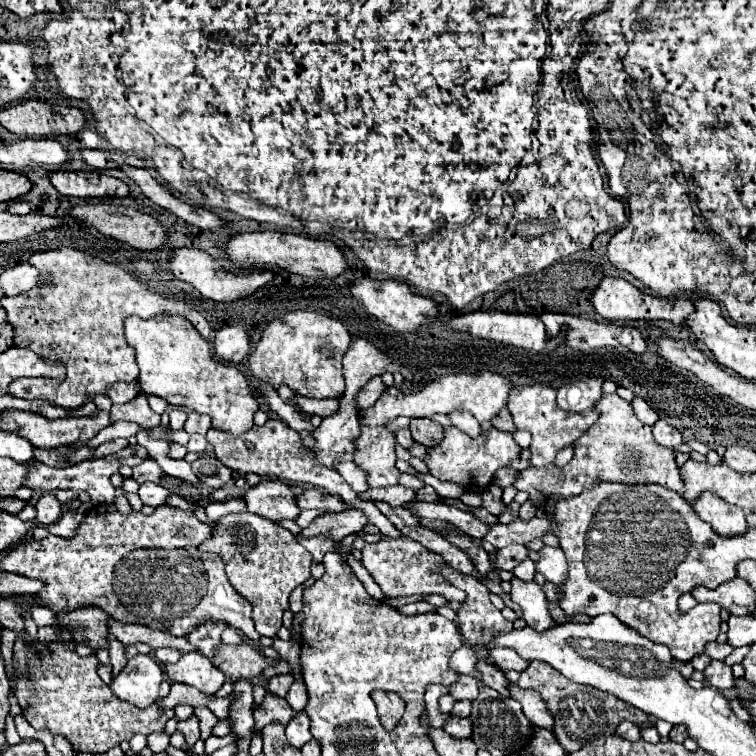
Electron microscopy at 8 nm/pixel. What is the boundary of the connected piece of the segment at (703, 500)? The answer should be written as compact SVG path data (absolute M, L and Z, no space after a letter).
M704 492L704 496L696 500L694 510L720 536L742 536L748 532L744 512L738 506L732 506L718 498L714 492Z

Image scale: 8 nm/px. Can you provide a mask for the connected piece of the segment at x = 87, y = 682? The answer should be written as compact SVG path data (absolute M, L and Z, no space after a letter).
M42 626L38 628L38 642L40 642L40 652L38 648L30 646L26 648L26 642L32 642L28 634L24 638L16 638L14 644L14 676L16 682L10 682L18 704L22 708L22 716L34 726L34 728L48 728L54 734L64 736L66 740L72 742L76 752L106 752L112 746L118 746L122 740L130 740L134 734L152 734L164 730L164 724L174 716L174 710L160 708L156 704L148 708L136 708L118 696L112 694L110 686L104 684L96 672L98 660L94 656L82 658L72 650L72 636L56 626Z

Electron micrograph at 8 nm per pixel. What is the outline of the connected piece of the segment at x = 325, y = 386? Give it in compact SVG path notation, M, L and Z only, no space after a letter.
M308 310L282 312L282 316L264 326L248 364L256 378L270 382L274 388L288 384L294 392L310 398L340 398L344 392L342 356L348 344L350 334L340 320Z

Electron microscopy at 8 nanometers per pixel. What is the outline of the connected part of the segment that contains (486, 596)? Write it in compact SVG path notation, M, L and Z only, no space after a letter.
M440 564L440 576L444 576L450 584L454 584L456 588L464 590L466 592L466 600L460 602L460 608L456 612L456 624L458 624L458 630L460 630L460 636L464 642L468 642L470 648L474 648L476 652L480 652L482 644L486 646L492 636L502 636L502 634L508 634L512 632L512 622L508 622L498 608L494 608L494 604L490 602L490 592L486 588L486 584L470 574L462 574L458 570L454 570L450 564Z

